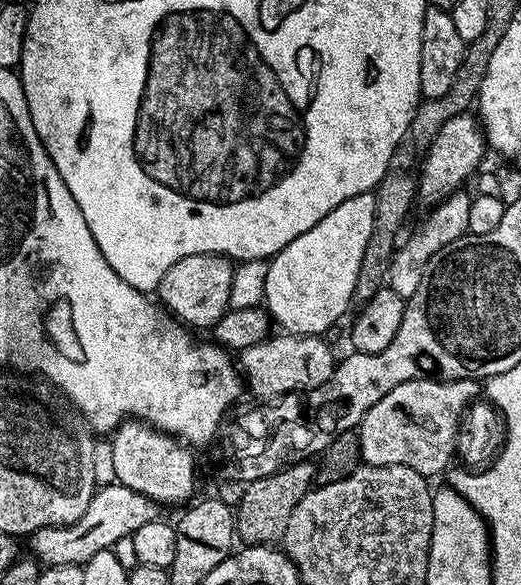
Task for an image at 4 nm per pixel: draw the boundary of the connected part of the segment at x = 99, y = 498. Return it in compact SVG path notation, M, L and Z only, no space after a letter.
M102 485L96 490L87 503L87 511L75 523L70 525L52 525L39 527L28 534L27 541L33 550L32 556L42 566L51 565L80 565L83 566L93 555L105 550L112 550L113 545L123 536L132 537L143 523L156 521L159 509L152 501L148 501L139 491L131 491L126 485Z

